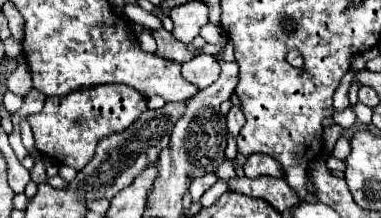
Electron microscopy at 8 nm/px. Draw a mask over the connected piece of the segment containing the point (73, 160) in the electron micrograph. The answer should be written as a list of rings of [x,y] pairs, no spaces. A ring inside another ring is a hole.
[[[95,86],[61,98],[47,98],[43,110],[31,114],[27,120],[33,130],[35,148],[43,156],[81,170],[93,158],[99,138],[127,130],[145,110],[147,100],[129,86]]]

